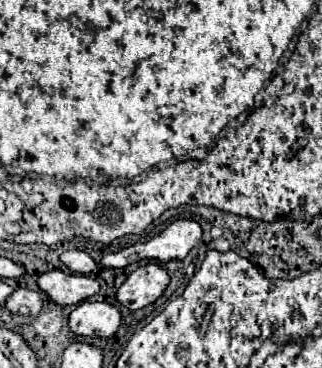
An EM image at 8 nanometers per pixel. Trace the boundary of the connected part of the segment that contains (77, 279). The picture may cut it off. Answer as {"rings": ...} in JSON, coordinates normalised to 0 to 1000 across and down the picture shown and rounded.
{"rings":[[[158,734],[115,755],[115,777],[183,832],[245,826],[307,793],[307,772],[289,750],[214,745],[196,734]]]}

